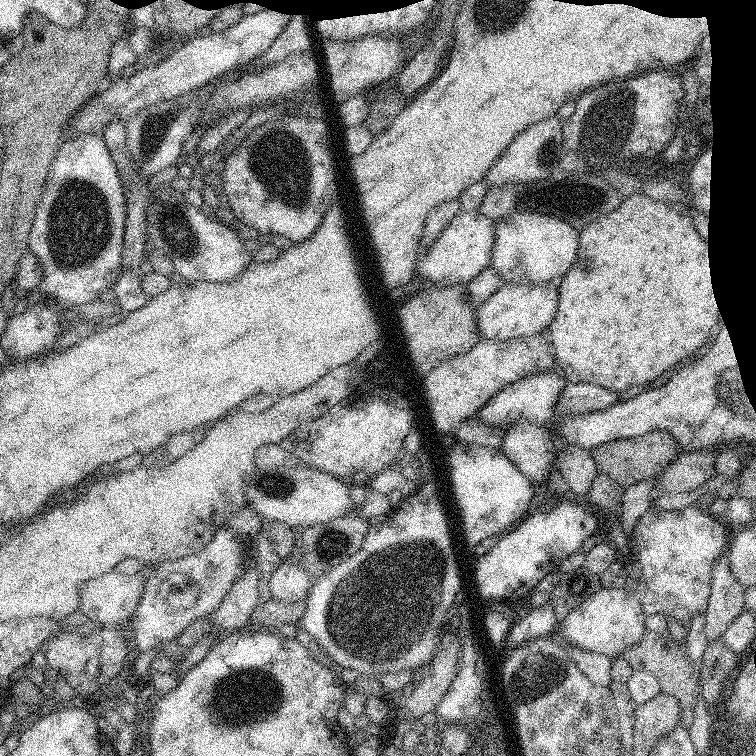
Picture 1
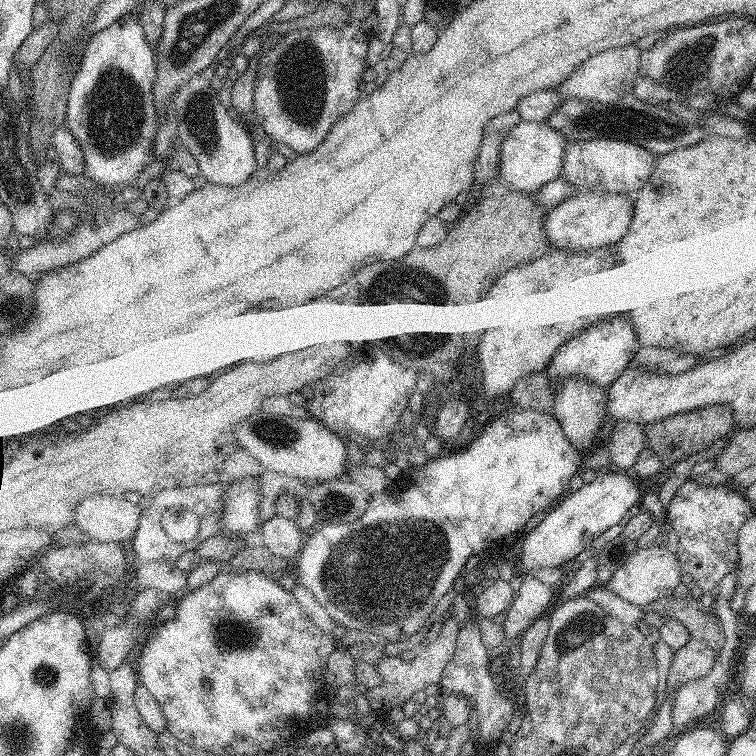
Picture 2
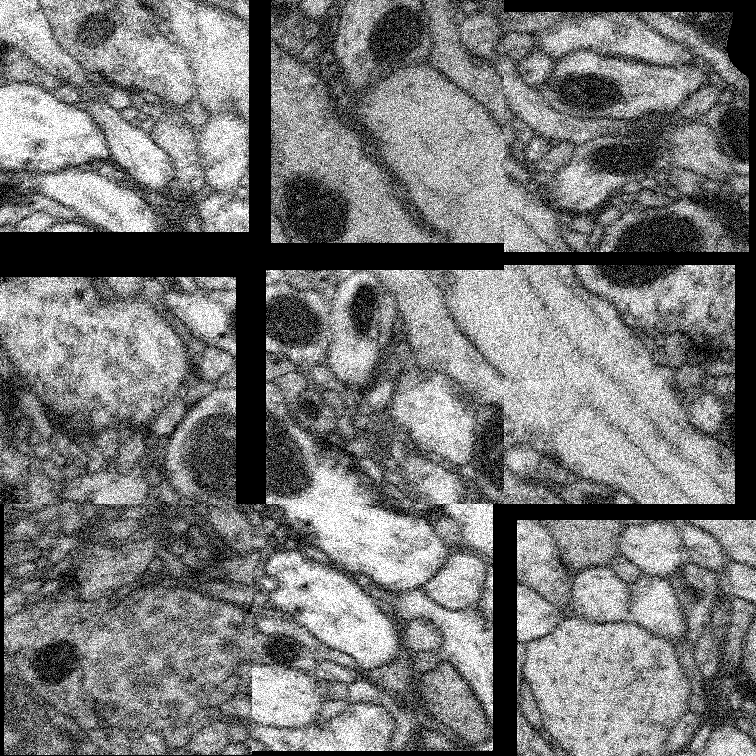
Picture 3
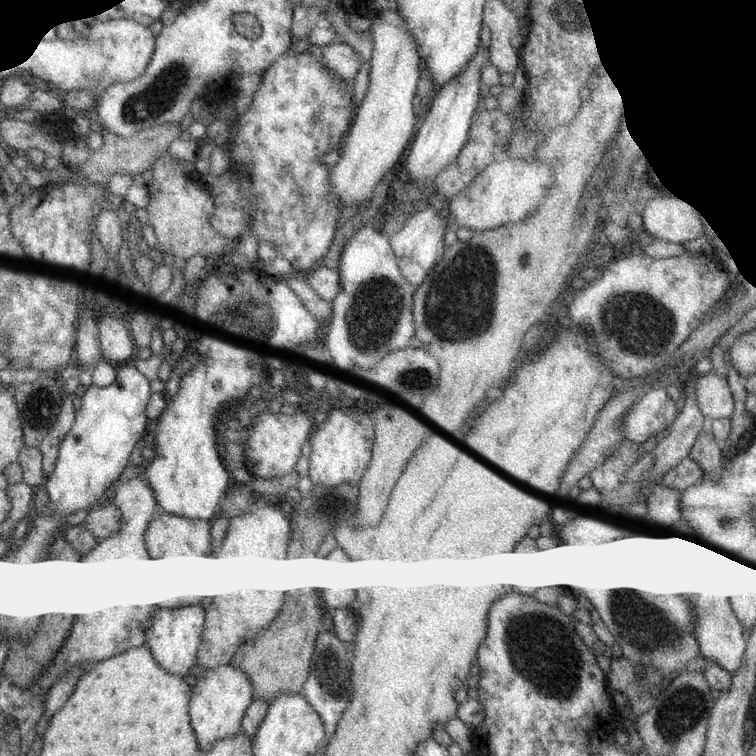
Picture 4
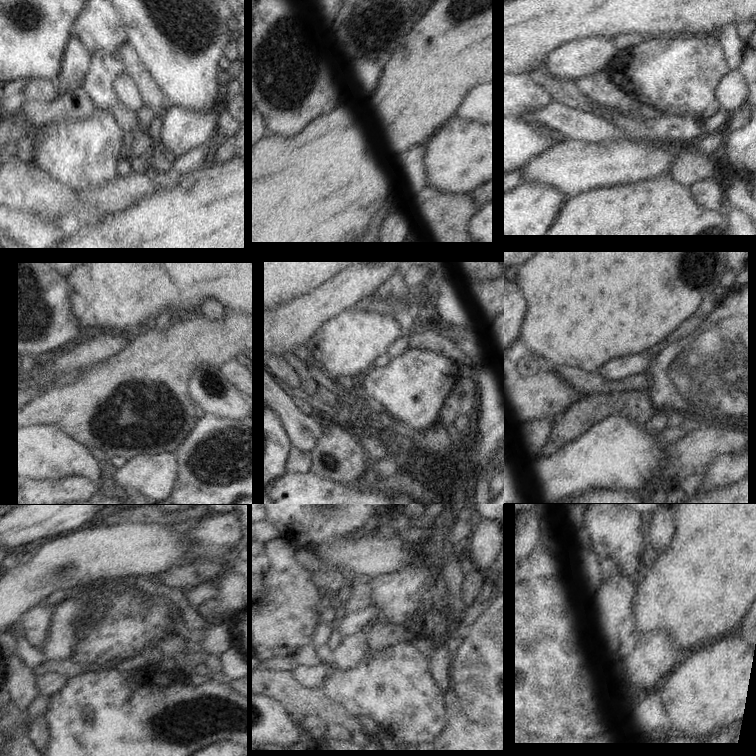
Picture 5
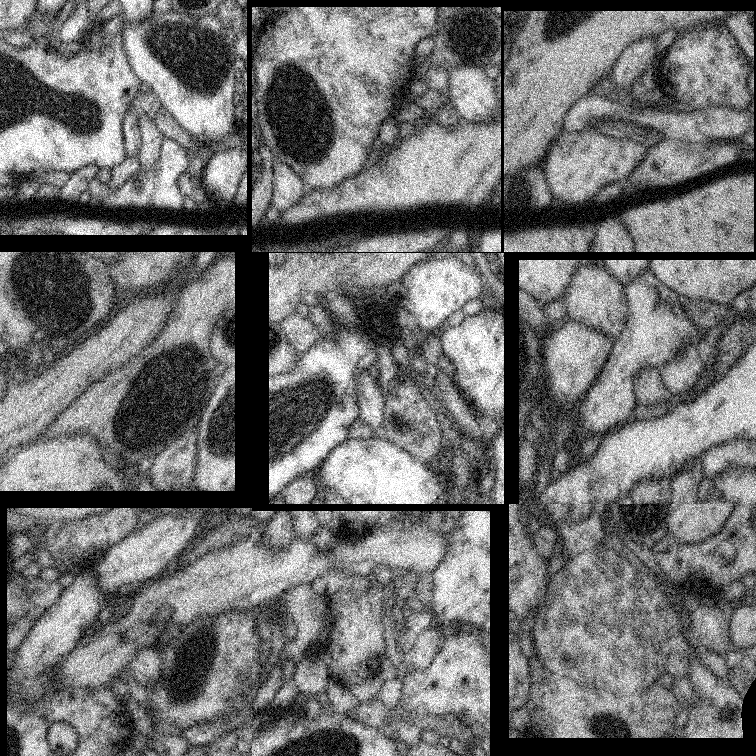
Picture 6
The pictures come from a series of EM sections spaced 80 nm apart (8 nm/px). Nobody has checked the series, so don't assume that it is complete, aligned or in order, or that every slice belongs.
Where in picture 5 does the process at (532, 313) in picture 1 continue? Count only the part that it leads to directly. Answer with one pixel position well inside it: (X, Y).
(515, 219)

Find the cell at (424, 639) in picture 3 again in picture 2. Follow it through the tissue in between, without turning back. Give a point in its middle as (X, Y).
(626, 444)

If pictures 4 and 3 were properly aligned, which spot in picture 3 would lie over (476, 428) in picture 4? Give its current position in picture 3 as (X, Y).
(435, 209)

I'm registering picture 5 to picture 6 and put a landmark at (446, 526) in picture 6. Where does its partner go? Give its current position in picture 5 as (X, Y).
(390, 536)

